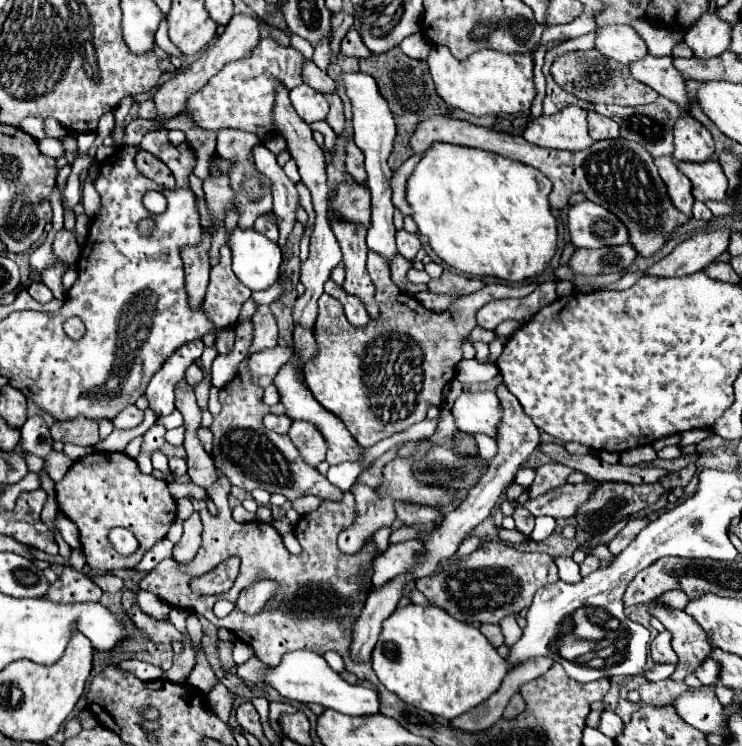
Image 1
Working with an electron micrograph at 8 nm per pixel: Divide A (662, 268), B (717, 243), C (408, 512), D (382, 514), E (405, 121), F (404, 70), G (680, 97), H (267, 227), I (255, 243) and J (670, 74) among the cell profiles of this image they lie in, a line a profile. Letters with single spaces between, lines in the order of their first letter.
A B
C
D
E F
G J
H
I

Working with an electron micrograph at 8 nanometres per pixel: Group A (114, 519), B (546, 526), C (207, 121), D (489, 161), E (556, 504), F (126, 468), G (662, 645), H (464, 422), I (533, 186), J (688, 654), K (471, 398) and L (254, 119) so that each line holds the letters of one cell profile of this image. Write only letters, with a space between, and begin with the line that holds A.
A F
B
C L
D I
E
G
H K
J

